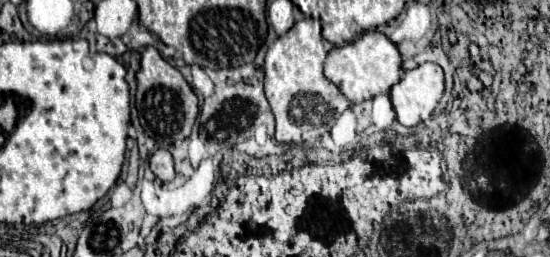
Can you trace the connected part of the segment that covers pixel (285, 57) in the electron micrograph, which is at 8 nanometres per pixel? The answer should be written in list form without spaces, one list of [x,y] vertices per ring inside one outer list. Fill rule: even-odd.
[[[312,18],[296,22],[268,48],[264,62],[264,90],[276,118],[276,140],[280,144],[302,144],[326,134],[348,108],[350,102],[346,96],[322,74],[326,57],[320,21]]]

